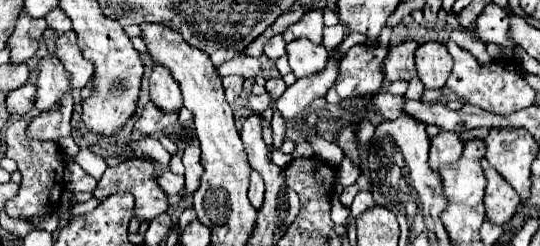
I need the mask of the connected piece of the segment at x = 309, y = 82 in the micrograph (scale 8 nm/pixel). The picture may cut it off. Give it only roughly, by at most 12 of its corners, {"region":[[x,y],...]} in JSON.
{"region":[[337,61],[323,73],[297,79],[277,99],[289,123],[313,99],[323,97],[337,77]]}

